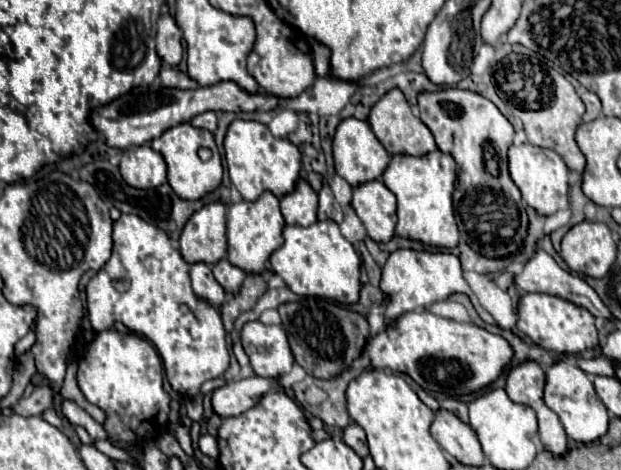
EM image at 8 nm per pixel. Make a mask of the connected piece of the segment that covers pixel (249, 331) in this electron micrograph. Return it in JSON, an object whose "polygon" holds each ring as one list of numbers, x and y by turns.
{"polygon":[[246,323,242,329,242,347,260,377,282,377,294,365,288,337,280,325]]}

